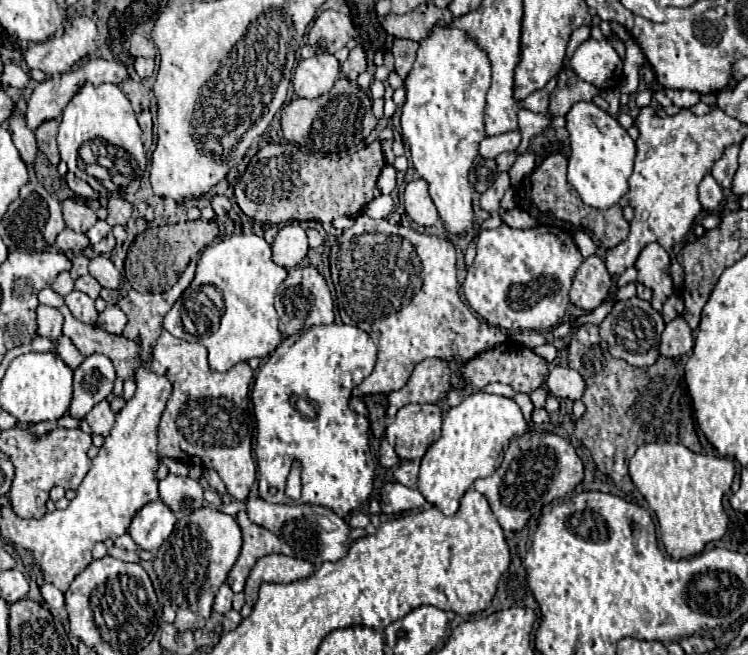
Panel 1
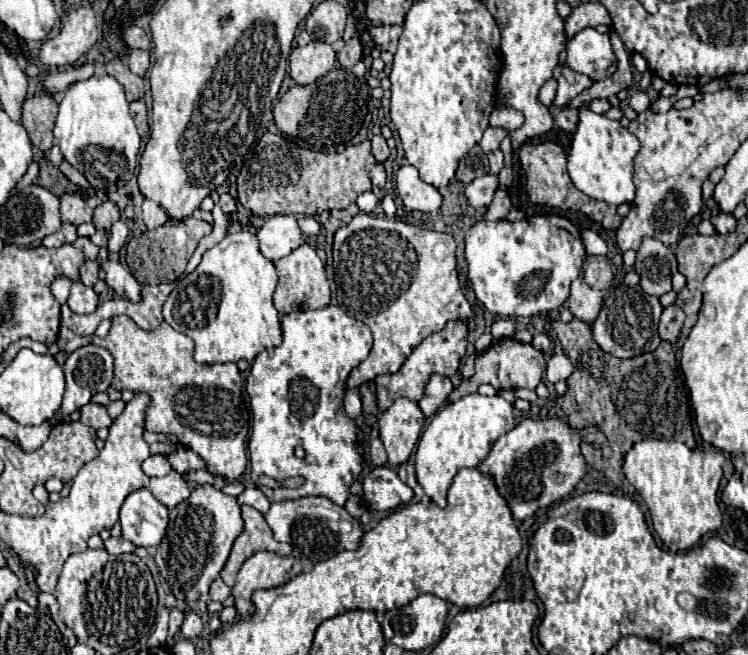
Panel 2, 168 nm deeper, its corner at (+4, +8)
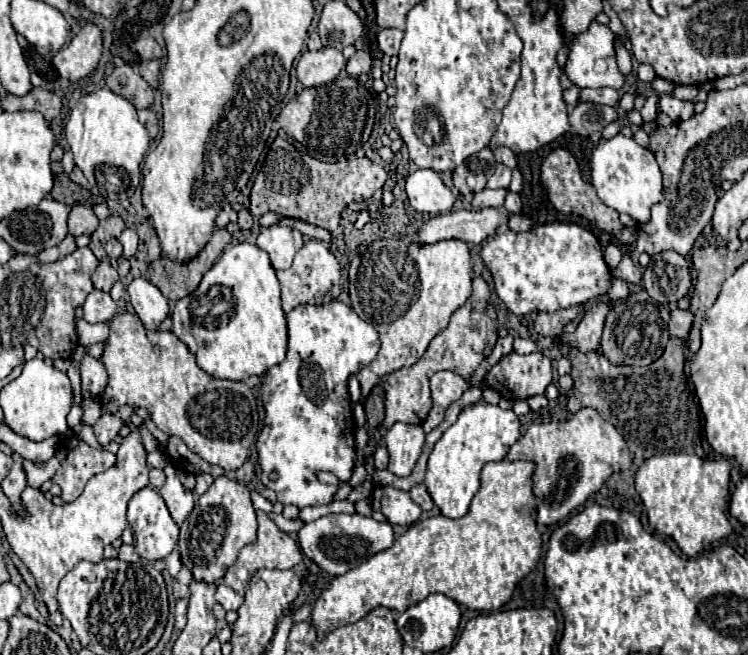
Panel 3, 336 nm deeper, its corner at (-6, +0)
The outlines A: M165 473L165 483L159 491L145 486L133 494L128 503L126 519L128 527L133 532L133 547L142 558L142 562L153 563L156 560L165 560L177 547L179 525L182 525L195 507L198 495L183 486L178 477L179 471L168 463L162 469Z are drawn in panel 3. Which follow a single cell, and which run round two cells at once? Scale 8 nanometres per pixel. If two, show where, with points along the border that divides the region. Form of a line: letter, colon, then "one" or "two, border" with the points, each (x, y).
A: two, border (159, 491), (158, 493), (162, 497), (168, 512), (178, 525)

